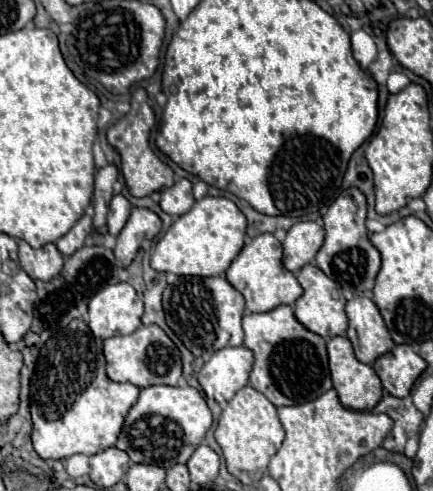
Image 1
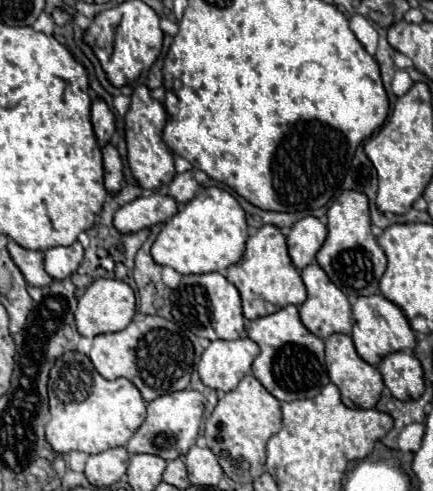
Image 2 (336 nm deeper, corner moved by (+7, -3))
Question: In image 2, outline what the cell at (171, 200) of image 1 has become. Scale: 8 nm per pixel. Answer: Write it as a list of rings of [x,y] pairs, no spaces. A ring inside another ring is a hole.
[[[187,170],[187,172],[177,174],[173,178],[173,182],[169,184],[169,196],[173,196],[179,204],[185,204],[185,202],[189,202],[195,196],[197,188],[199,188],[199,184],[193,178],[193,172]]]

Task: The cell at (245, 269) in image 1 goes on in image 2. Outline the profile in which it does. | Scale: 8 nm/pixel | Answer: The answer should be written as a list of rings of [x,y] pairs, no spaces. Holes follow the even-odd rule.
[[[271,224],[261,226],[247,240],[245,256],[237,264],[227,268],[227,280],[237,286],[243,300],[243,316],[247,320],[269,316],[289,304],[299,306],[307,298],[305,284],[287,254],[285,236],[279,232],[277,226],[271,226]]]

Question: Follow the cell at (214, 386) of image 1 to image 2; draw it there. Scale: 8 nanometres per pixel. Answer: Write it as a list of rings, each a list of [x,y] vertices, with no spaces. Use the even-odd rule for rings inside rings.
[[[239,338],[239,340],[231,340],[231,342],[215,340],[215,342],[211,342],[211,346],[201,356],[199,376],[201,376],[205,386],[229,392],[229,390],[233,390],[239,384],[239,380],[247,372],[251,372],[251,364],[253,364],[257,354],[259,354],[259,346],[251,338]]]

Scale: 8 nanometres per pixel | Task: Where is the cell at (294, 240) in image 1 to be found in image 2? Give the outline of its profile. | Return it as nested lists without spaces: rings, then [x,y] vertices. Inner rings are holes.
[[[305,216],[297,220],[287,236],[289,256],[295,268],[303,270],[307,264],[311,264],[315,260],[315,254],[323,246],[325,238],[327,238],[327,228],[325,224],[319,222],[319,218]]]

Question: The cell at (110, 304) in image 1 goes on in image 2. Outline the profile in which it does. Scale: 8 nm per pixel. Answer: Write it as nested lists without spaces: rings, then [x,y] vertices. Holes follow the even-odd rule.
[[[99,278],[95,280],[85,294],[79,298],[79,306],[75,310],[75,324],[79,334],[93,338],[97,334],[107,334],[107,332],[119,332],[129,326],[135,314],[135,294],[129,284],[123,280],[113,280],[113,278]]]

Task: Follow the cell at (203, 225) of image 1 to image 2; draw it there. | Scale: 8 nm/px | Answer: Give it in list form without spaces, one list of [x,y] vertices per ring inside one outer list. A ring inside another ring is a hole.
[[[203,188],[191,202],[187,202],[173,218],[169,218],[159,232],[151,256],[161,266],[171,266],[179,274],[223,272],[241,260],[247,242],[247,220],[239,202],[223,188]]]

